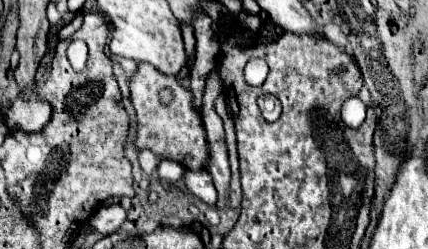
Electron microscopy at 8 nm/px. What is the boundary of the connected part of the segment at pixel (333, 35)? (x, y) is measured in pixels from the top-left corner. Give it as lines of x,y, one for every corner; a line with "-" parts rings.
327,24
323,28
323,34
336,46
346,46
347,38
336,24

